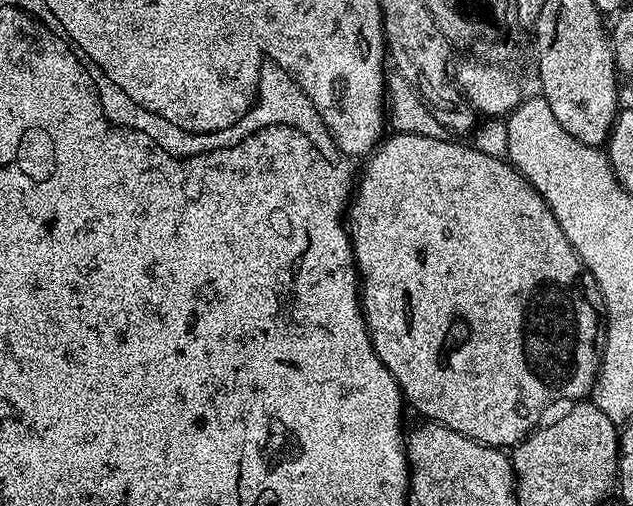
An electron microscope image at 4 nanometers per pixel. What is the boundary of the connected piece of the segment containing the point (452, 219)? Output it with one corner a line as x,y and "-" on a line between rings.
401,133
391,134
383,138
378,146
374,148
370,158
365,160
360,174
356,179
356,190
352,196
352,202
348,207
348,230
350,233
350,244
354,250
354,266
358,268
360,276
360,298
362,300
362,313
366,316
366,328
370,331
370,340
388,373
396,379
402,390
402,398
407,404
410,403
431,423
439,423
456,433
460,433
469,439
475,439
478,443
485,443
487,447
499,449
513,449
535,430
539,422
538,411
558,403
561,399
569,401
582,401
593,392
594,382
598,379
598,365
600,362
600,307
596,300
599,298
598,286
592,277
592,273
582,263
582,258
576,253
576,249
568,241
564,229
560,229
560,221
552,213
552,209
546,204
546,199
540,197
540,193
528,182
523,175
516,170
506,159
488,157
488,153
480,153
473,145
464,144
462,141
455,141
450,137
420,137
419,135
404,135

